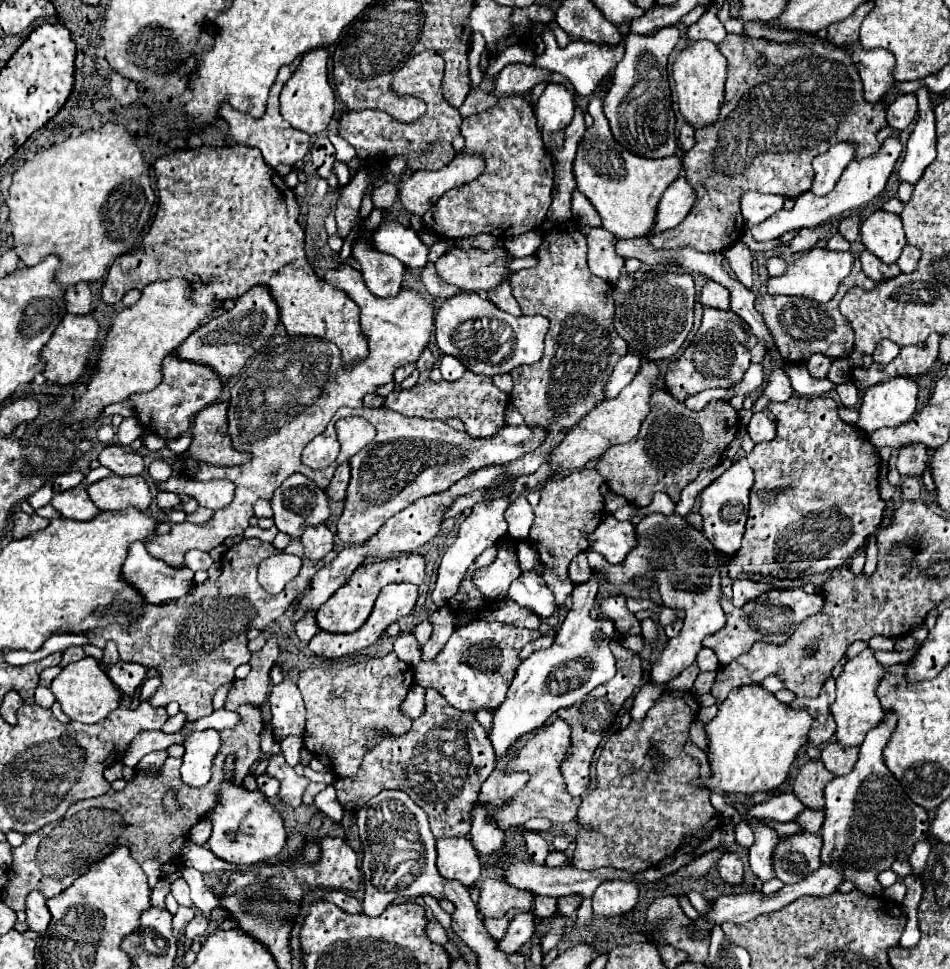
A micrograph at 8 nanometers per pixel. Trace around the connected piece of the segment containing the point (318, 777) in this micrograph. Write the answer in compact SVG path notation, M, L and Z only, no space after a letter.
M309 766L305 768L305 776L311 781L311 782L320 782L325 784L331 784L334 778L334 774L332 771L327 772L313 772Z

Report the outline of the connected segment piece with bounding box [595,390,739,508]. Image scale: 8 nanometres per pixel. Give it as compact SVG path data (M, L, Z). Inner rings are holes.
M655 390L649 406L651 406L651 412L641 422L639 434L625 444L617 444L609 448L595 464L597 472L605 478L605 482L615 494L623 496L629 504L639 506L639 508L649 506L655 492L665 492L673 496L673 502L677 504L681 490L689 482L693 482L701 470L711 470L713 466L717 466L725 448L739 432L739 414L735 408L731 408L727 400L711 400L701 412L693 412L683 402L675 400L667 390Z

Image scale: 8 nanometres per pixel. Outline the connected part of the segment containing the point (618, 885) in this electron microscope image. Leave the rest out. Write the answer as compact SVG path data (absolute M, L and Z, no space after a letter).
M607 880L593 894L595 916L621 916L639 900L639 886L625 880Z

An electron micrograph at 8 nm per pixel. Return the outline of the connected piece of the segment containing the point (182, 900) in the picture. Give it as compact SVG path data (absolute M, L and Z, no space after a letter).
M177 878L173 884L171 884L171 894L175 896L175 900L181 904L181 906L191 906L191 898L189 898L189 886L183 878Z

